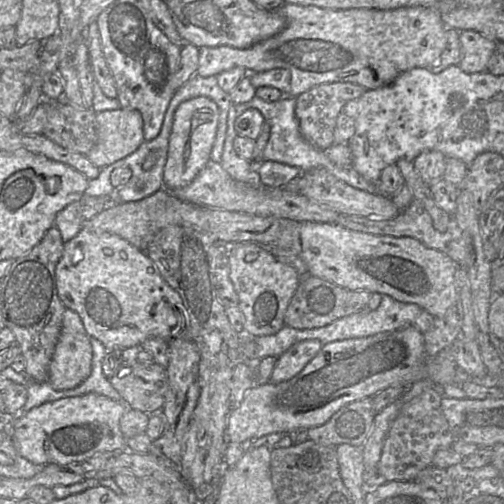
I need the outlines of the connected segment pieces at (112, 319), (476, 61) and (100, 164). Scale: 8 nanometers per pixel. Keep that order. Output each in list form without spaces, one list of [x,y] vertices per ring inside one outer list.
[[[82,228],[77,236],[64,244],[63,255],[56,265],[55,276],[58,296],[64,306],[79,315],[89,336],[99,340],[105,346],[107,351],[130,347],[141,347],[141,345],[149,338],[159,338],[169,342],[173,339],[181,338],[180,334],[185,330],[185,326],[187,326],[187,312],[183,305],[181,296],[162,278],[156,265],[145,252],[139,250],[127,240],[121,239],[116,235],[106,232],[95,232],[92,229]]]
[[[473,30],[460,31],[459,39],[462,55],[458,66],[461,70],[469,74],[486,71],[497,41]]]
[[[136,110],[99,112],[96,129],[97,141],[87,157],[100,169],[128,157],[145,142],[143,119]]]

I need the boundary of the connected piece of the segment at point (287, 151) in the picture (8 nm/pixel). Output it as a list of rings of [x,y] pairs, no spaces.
[[[254,96],[252,100],[246,103],[237,104],[236,111],[238,116],[250,108],[259,110],[265,122],[270,127],[270,136],[263,152],[263,160],[284,163],[299,168],[302,172],[313,168],[325,168],[336,178],[344,183],[370,193],[379,193],[378,183],[371,183],[362,177],[352,167],[338,167],[325,154],[324,151],[311,145],[301,134],[299,122],[295,115],[296,97],[283,96],[275,102],[266,102],[261,98]]]

